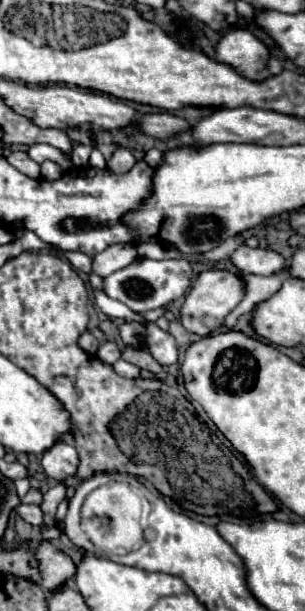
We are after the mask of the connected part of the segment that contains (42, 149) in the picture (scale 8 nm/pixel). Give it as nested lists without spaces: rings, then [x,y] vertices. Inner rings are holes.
[[[31,145],[31,147],[27,149],[27,155],[29,155],[33,161],[37,161],[37,163],[43,163],[43,161],[51,159],[51,161],[59,163],[63,169],[73,167],[71,159],[65,159],[65,155],[61,155],[61,151],[57,151],[55,147],[49,147],[49,145]]]

